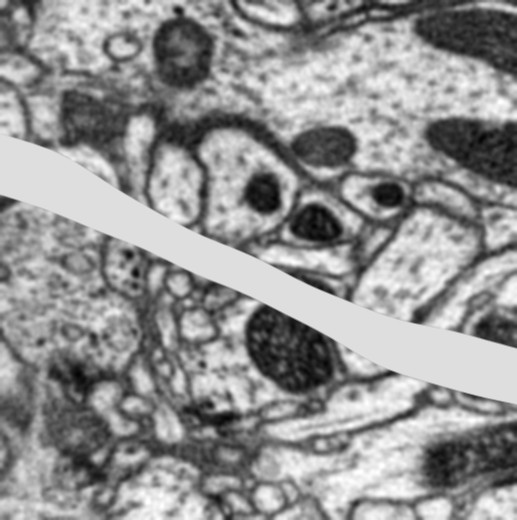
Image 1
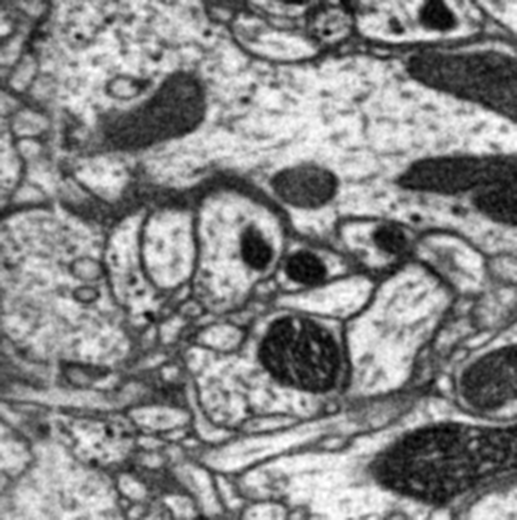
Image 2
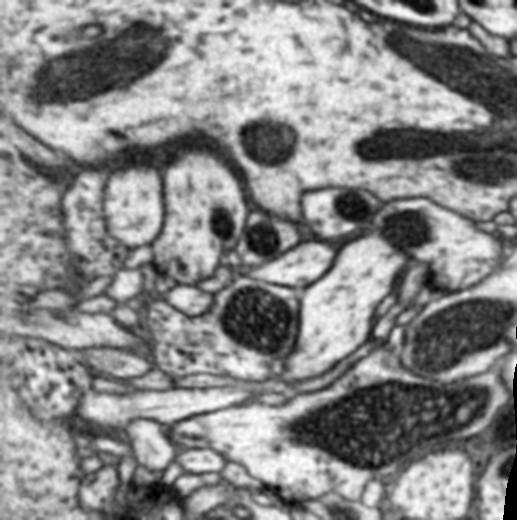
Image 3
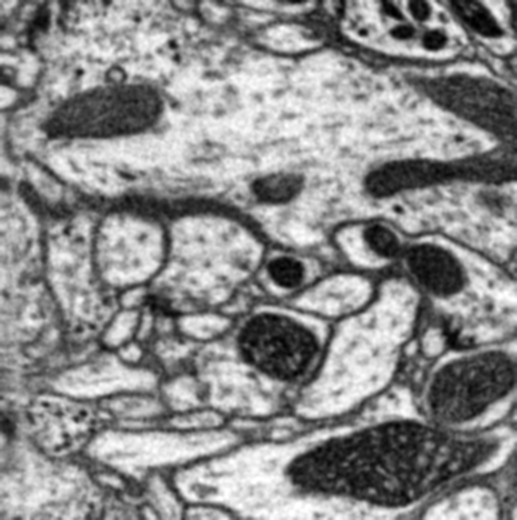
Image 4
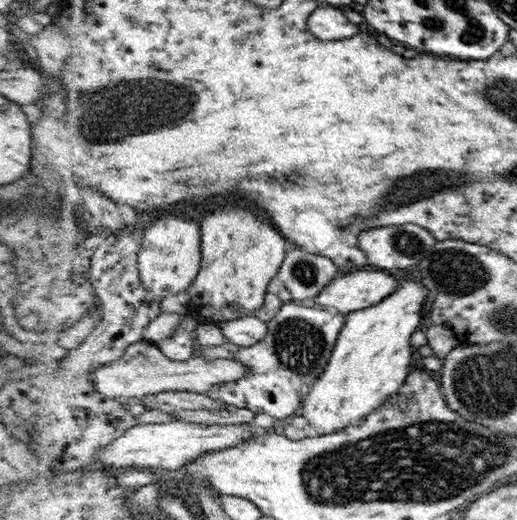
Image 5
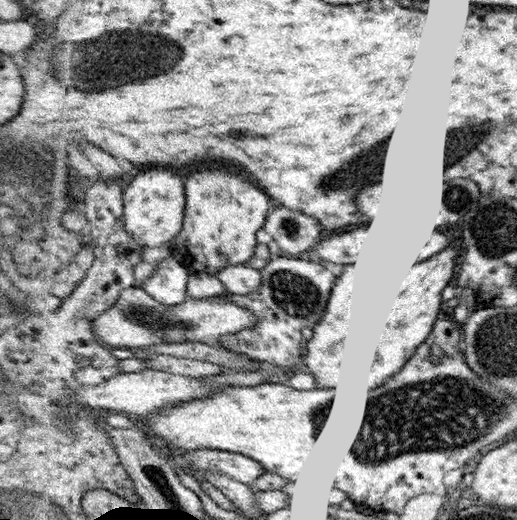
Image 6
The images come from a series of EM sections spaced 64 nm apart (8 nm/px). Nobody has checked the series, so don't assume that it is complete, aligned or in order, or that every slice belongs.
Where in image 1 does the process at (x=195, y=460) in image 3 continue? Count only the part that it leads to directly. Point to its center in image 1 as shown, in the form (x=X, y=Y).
(x=267, y=499)

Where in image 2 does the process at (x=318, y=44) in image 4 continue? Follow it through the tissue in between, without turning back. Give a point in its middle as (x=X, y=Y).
(x=256, y=34)

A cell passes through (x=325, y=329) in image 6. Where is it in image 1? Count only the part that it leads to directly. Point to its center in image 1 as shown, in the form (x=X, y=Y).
(x=431, y=250)

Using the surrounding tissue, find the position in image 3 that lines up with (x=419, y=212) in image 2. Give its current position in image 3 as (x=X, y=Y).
(x=381, y=178)

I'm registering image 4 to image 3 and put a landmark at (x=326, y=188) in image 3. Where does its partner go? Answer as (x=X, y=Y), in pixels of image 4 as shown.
(x=349, y=219)

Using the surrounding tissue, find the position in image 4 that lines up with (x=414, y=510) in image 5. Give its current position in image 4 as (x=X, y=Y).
(x=381, y=510)

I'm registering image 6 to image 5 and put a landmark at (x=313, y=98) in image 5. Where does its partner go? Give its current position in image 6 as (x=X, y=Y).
(x=319, y=64)

